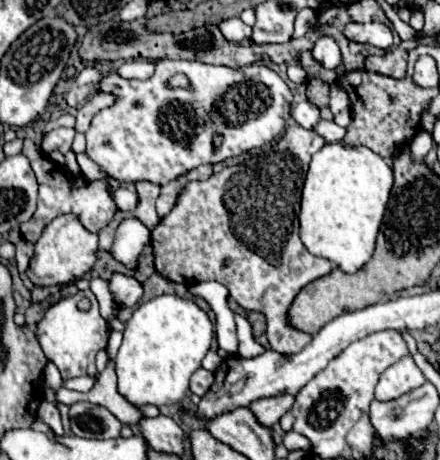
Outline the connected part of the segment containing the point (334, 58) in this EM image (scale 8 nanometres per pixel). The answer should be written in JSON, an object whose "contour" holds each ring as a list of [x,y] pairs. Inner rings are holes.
{"contour":[[[320,37],[312,49],[312,55],[314,59],[324,65],[326,69],[336,69],[340,63],[342,63],[342,55],[340,55],[340,49],[336,45],[334,39],[330,37]]]}

